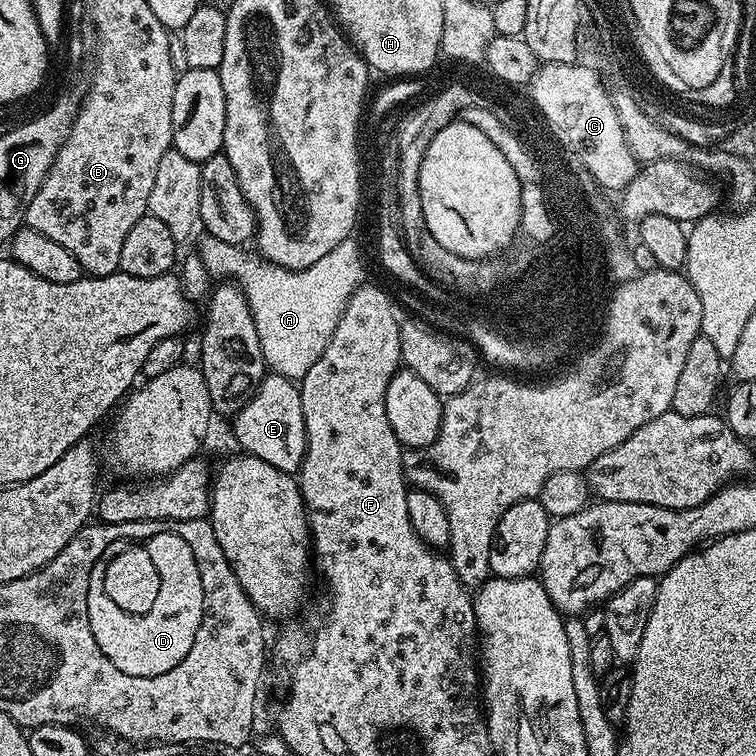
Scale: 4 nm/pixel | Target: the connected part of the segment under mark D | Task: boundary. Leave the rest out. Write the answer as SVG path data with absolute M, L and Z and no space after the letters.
M156 536L156 540L152 540L152 560L156 560L156 568L160 568L160 576L164 576L164 588L160 588L160 600L156 600L152 616L144 616L144 620L132 620L132 616L116 612L116 604L100 596L100 576L96 571L90 574L90 590L86 598L90 634L94 634L94 642L98 642L102 654L106 654L106 658L110 658L110 662L114 662L122 674L131 676L157 676L174 670L174 666L178 666L186 654L190 654L190 646L194 646L194 634L198 634L198 626L204 617L202 574L198 570L194 552L184 548L184 540L176 540L176 536Z

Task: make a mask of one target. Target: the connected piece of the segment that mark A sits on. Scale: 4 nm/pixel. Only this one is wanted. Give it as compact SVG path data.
M207 234L201 237L195 241L201 266L213 276L213 281L235 282L250 306L267 371L293 382L303 380L306 370L322 358L322 350L326 350L350 298L365 283L364 260L355 239L343 240L326 258L318 258L314 266L295 272L272 264L259 254L251 256L239 244L221 242Z

